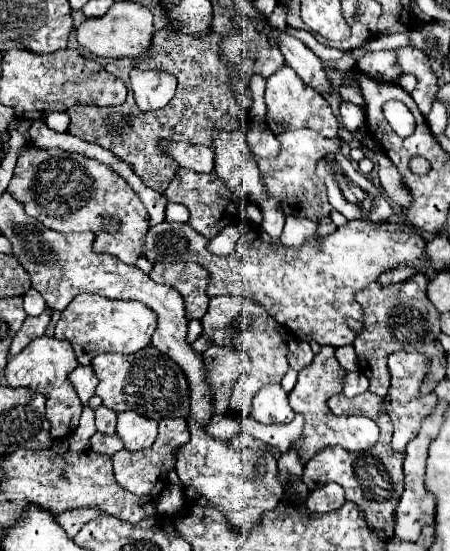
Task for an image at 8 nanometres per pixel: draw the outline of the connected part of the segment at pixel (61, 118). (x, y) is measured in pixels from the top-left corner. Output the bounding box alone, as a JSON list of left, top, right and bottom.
[45,112,69,132]

